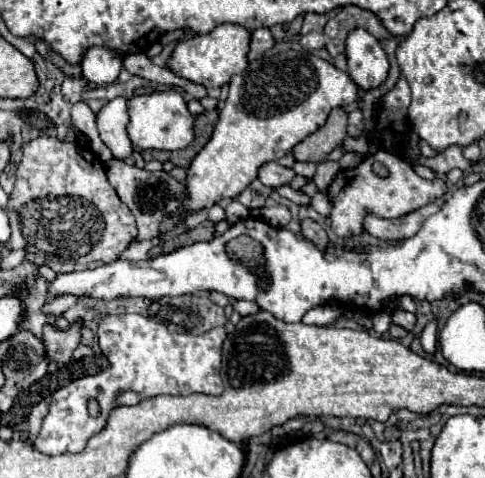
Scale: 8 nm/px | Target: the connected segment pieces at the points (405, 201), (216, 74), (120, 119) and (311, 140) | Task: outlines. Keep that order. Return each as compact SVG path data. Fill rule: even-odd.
M377 151L369 157L365 157L359 163L359 167L339 171L337 179L331 183L331 187L329 187L329 197L333 201L333 211L329 215L331 217L331 229L339 237L359 235L364 231L363 217L365 217L365 213L373 213L373 215L379 215L385 219L397 219L397 217L403 217L411 211L417 211L419 207L433 203L435 199L439 199L445 193L445 189L447 189L445 181L441 181L441 179L425 181L401 157L387 153L387 151ZM375 161L381 161L383 165L389 167L387 179L381 179L371 171L371 165Z
M223 23L223 25L215 27L211 33L195 35L185 41L179 41L167 59L167 69L171 69L181 79L205 85L207 89L209 87L223 87L229 83L229 79L233 75L243 73L247 69L249 39L251 39L251 33L245 27Z
M115 97L97 115L97 129L103 143L113 151L115 159L127 159L133 153L131 141L127 137L127 99Z
M343 109L331 111L327 123L305 137L301 143L293 147L293 155L297 161L311 161L311 163L323 163L327 155L337 149L343 139L347 137L347 113Z

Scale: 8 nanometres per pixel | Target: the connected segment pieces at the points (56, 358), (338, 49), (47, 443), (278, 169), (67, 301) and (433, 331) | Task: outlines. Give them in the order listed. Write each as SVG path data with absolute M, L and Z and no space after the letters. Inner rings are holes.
M45 325L43 329L43 343L45 343L47 357L57 367L63 367L65 363L69 363L71 353L77 349L79 341L81 341L79 325L73 325L67 331L57 331L51 325Z
M347 5L325 25L323 37L325 37L325 47L331 57L345 53L347 35L355 27L363 27L365 31L371 31L371 35L375 35L375 39L379 39L379 41L391 39L391 33L383 27L383 23L379 21L379 17L375 13L355 7L355 5Z
M107 315L99 321L97 337L103 355L109 357L109 369L93 377L75 379L67 387L55 391L49 413L43 419L41 433L35 439L35 447L45 455L83 451L89 437L105 427L107 415L113 407L117 407L115 397L121 391L131 389L145 397L223 393L223 383L219 377L221 347L227 337L223 327L213 327L203 335L189 335L173 333L165 325L143 315ZM89 401L99 403L101 413L97 417L89 415Z
M265 163L265 165L259 169L259 181L261 181L265 187L271 187L271 189L277 189L277 187L281 187L281 185L287 185L293 177L295 177L293 169L281 167L281 165L277 165L277 163Z
M59 295L59 297L55 297L51 303L47 303L47 305L43 307L43 311L45 311L45 313L51 313L51 315L59 315L59 313L67 311L69 307L73 307L77 301L79 301L79 299L75 299L75 295Z
M429 321L421 333L421 345L423 349L431 355L435 353L435 345L437 345L437 321Z

